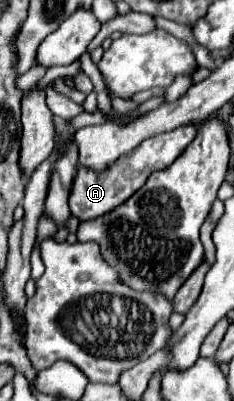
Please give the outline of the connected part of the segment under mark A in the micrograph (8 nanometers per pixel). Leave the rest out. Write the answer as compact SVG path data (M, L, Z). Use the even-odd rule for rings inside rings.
M189 124L189 126L179 126L171 132L163 132L159 136L151 136L143 140L143 144L127 152L127 156L119 156L119 160L115 160L115 164L111 164L111 168L105 168L103 172L95 172L79 164L75 174L75 184L71 184L71 196L69 196L71 214L77 216L81 222L85 222L111 212L113 208L123 204L131 194L135 194L145 184L145 180L153 170L163 170L171 166L173 160L179 158L181 152L193 142L195 134L197 128Z

